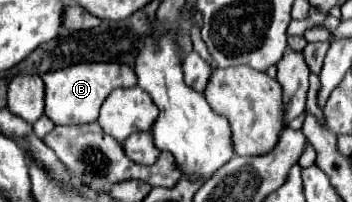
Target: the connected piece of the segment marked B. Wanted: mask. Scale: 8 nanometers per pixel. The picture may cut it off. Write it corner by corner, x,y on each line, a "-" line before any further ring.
77,63
55,73
47,73
45,81
45,115
55,125
81,125
97,121
97,113
107,95
119,87
137,85
137,75
123,63

